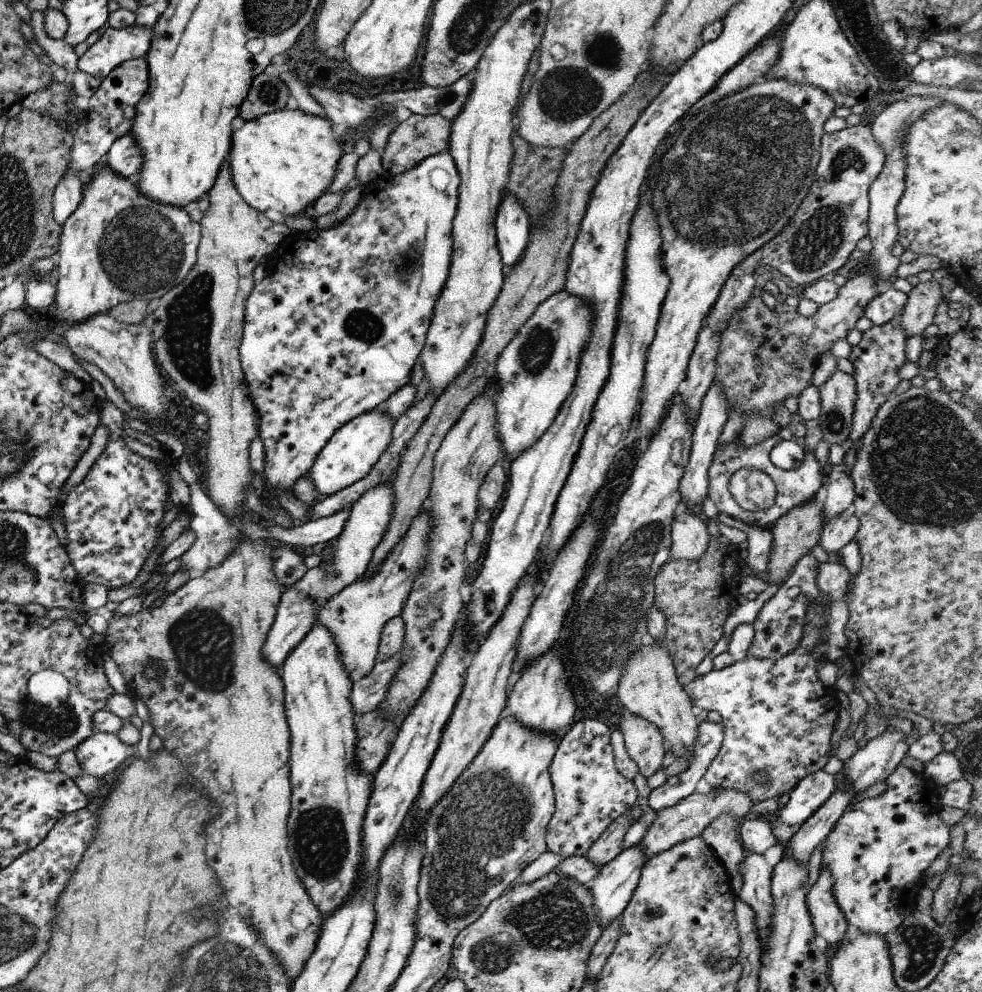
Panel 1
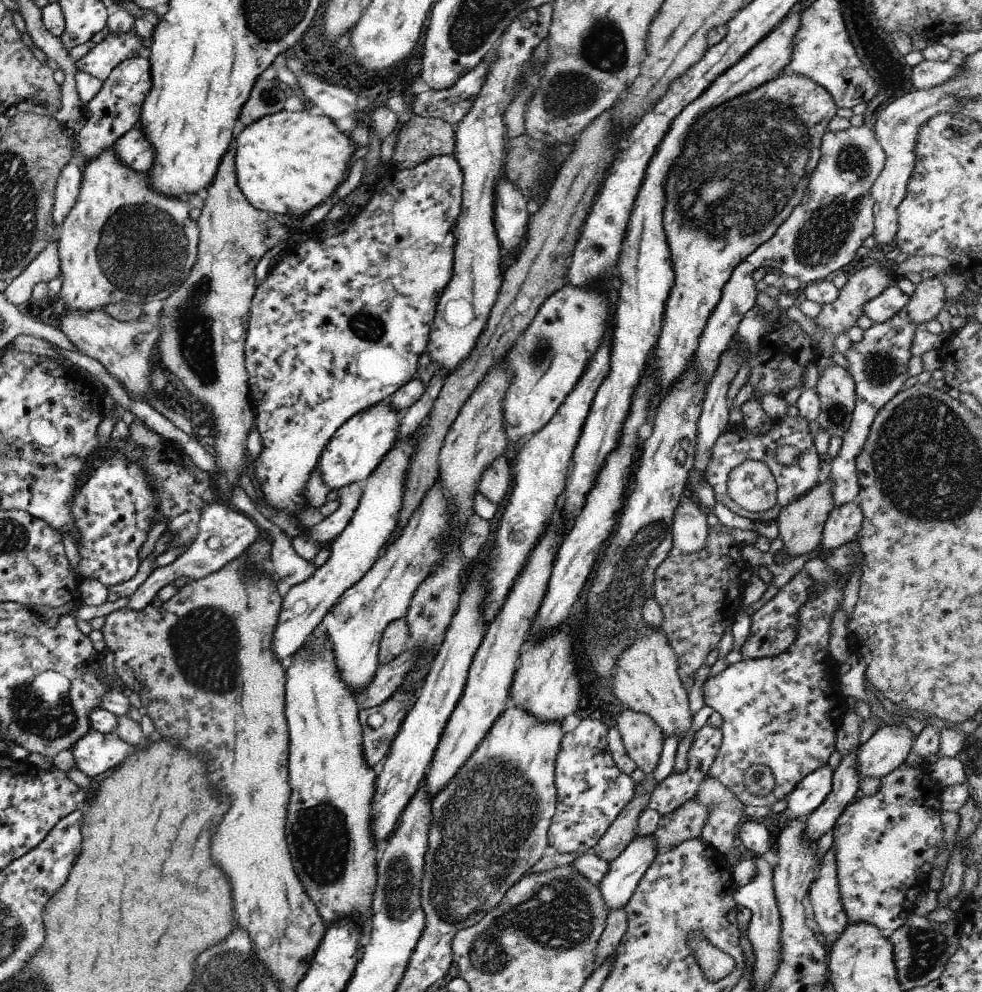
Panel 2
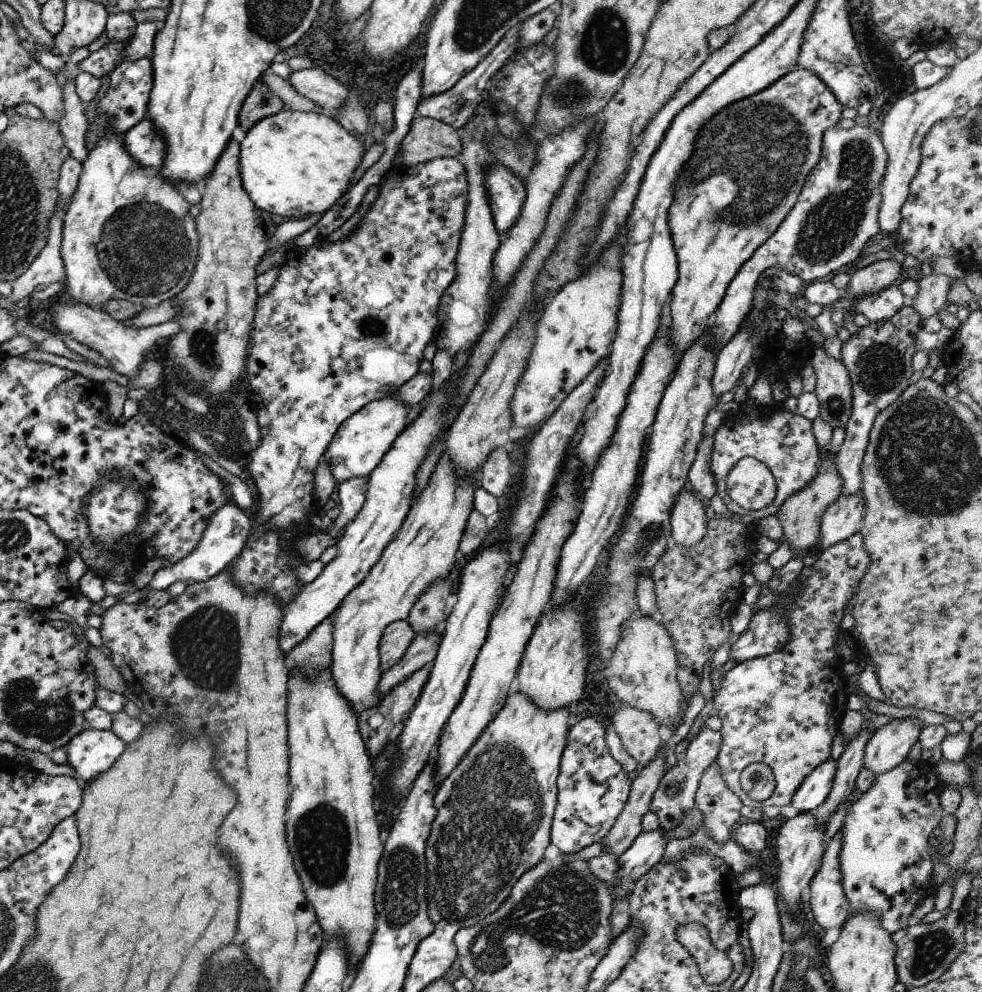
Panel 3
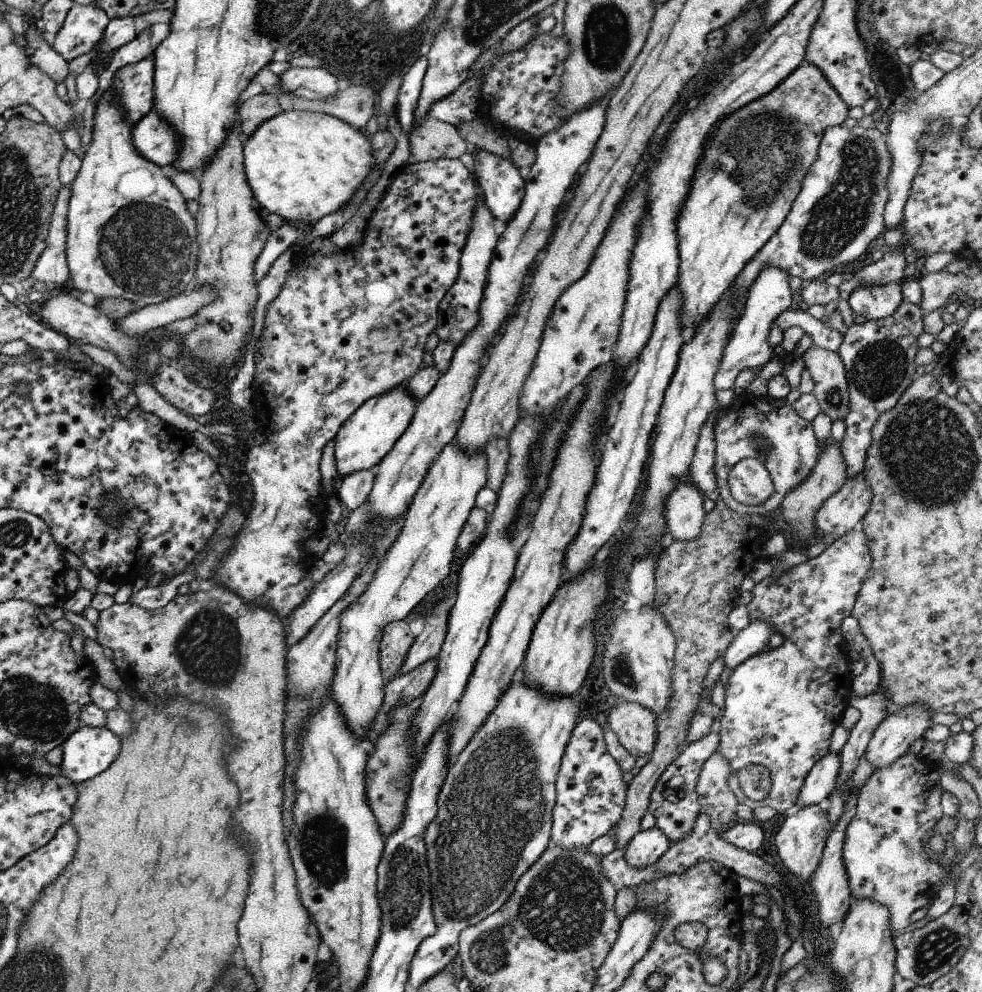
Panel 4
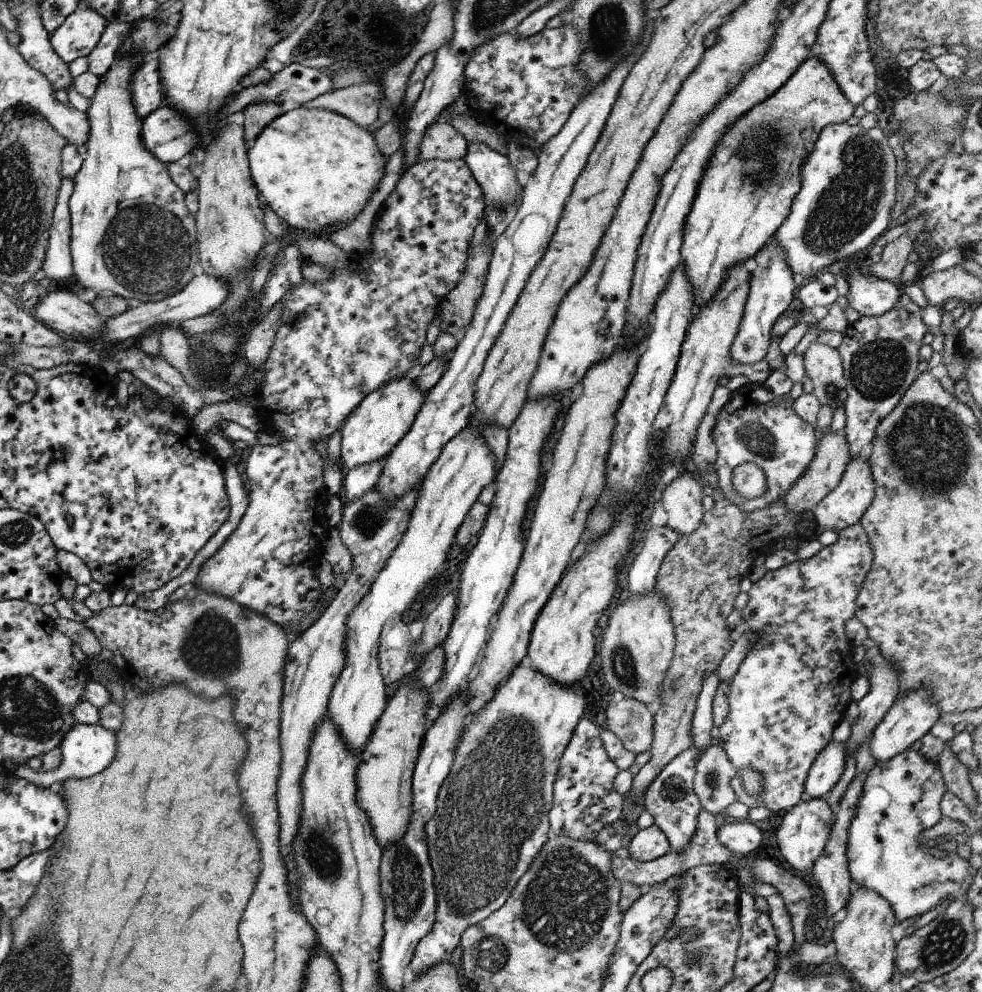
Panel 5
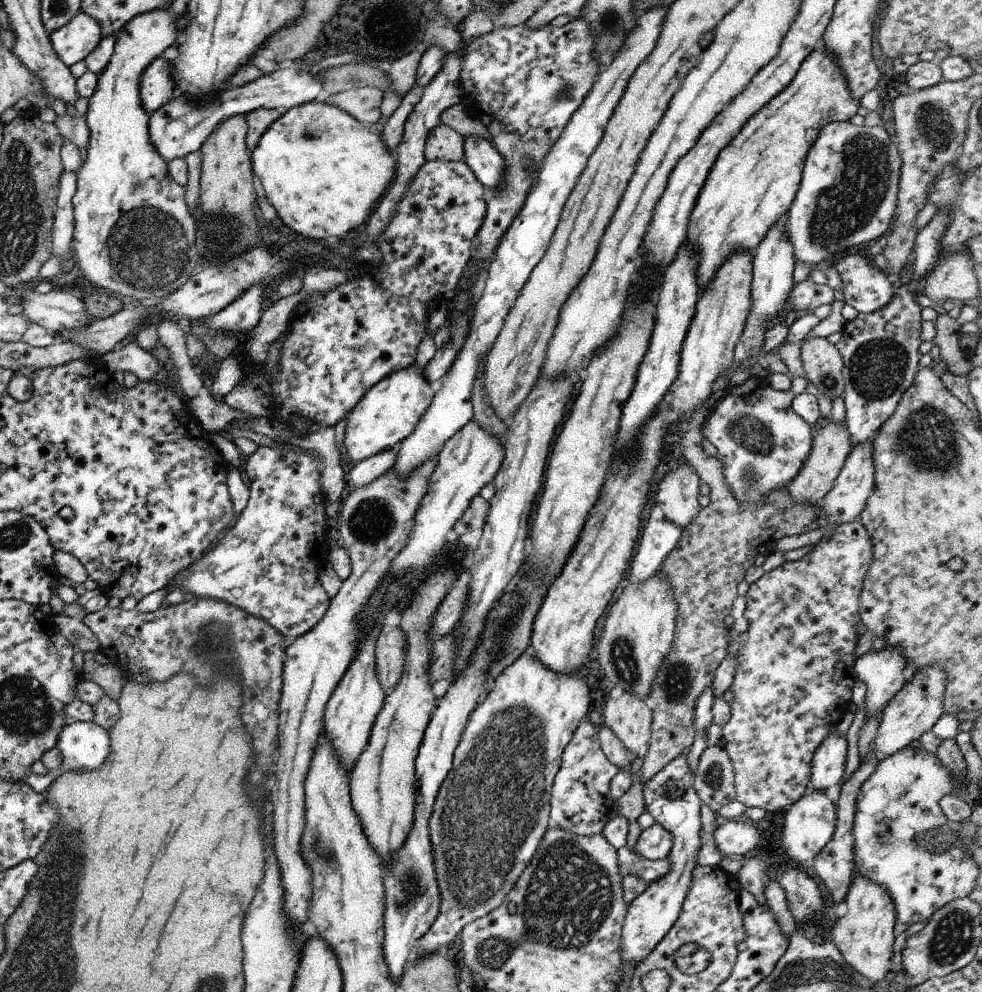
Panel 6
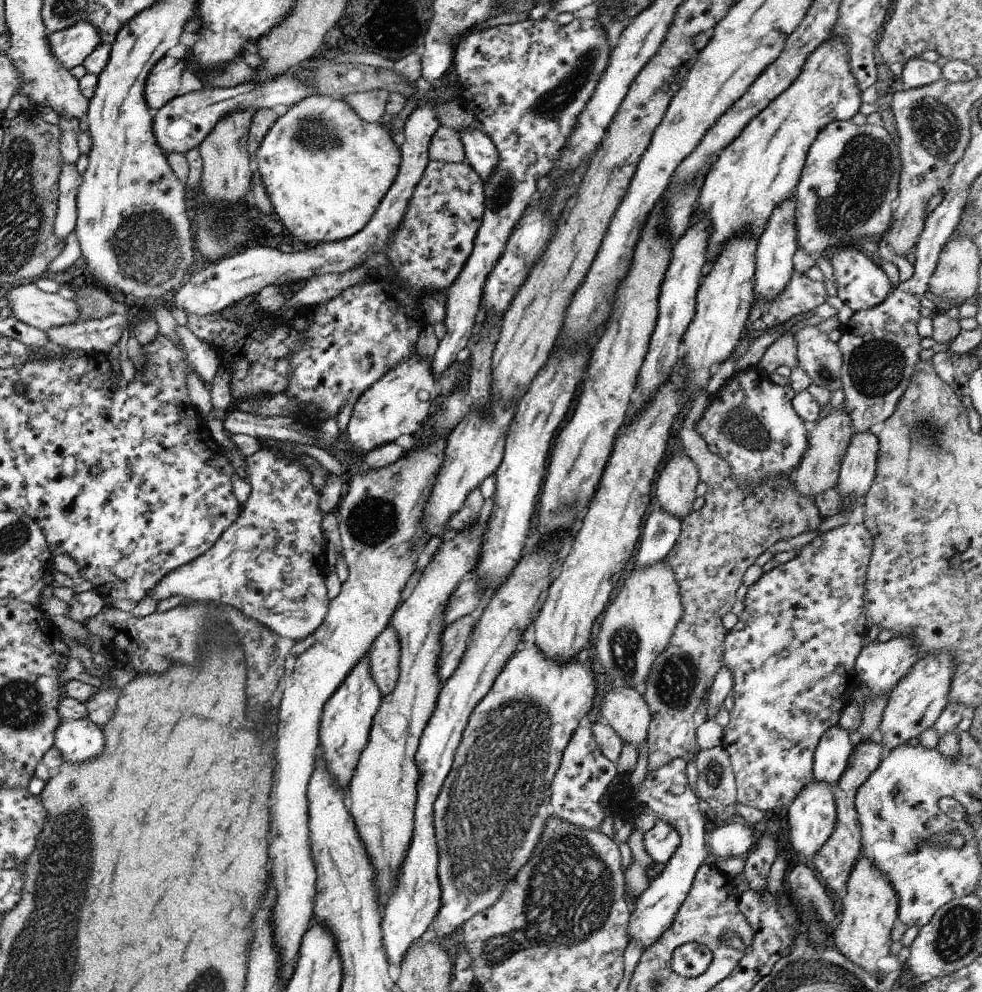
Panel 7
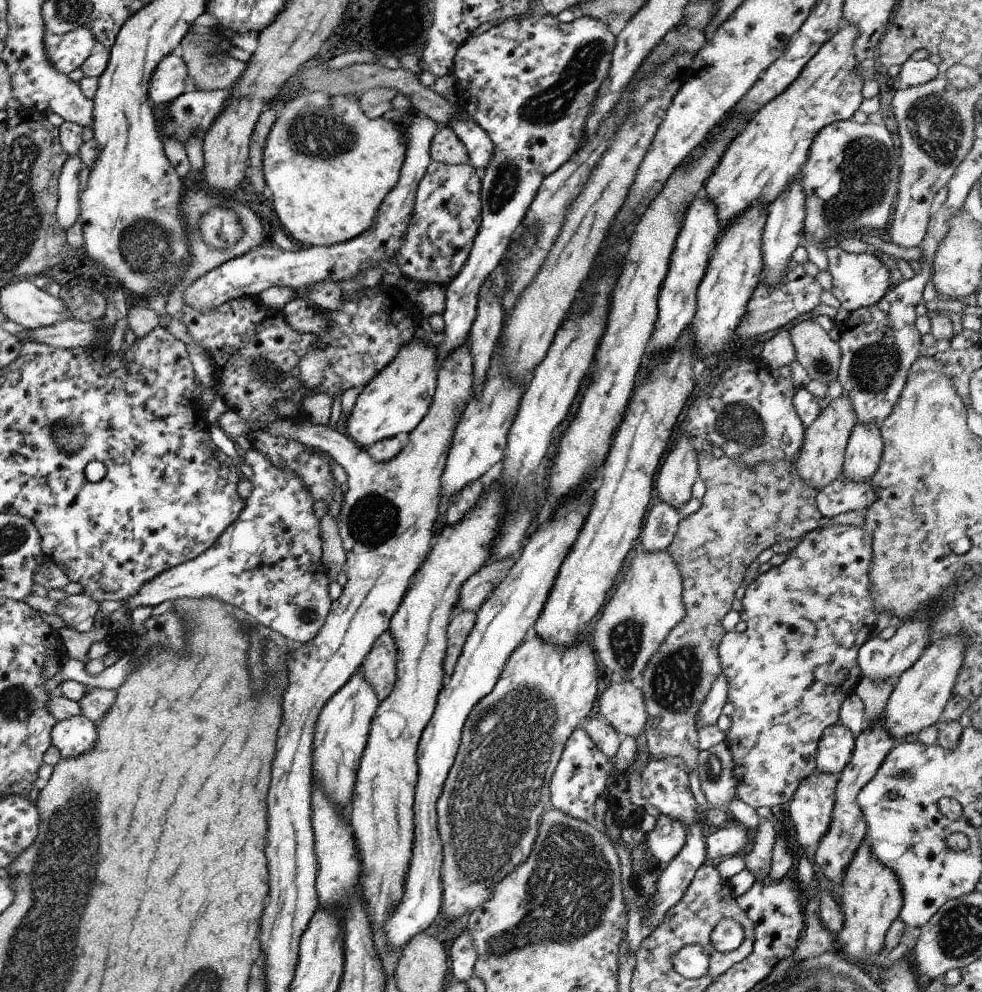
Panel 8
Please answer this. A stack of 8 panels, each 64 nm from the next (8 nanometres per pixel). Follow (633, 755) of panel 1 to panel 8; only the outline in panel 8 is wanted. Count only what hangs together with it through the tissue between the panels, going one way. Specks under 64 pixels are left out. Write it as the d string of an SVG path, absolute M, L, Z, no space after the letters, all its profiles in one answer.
M614 678L599 698L596 699L596 702L598 704L597 716L609 723L609 726L612 726L621 737L632 736L634 739L637 739L637 736L643 732L647 718L644 700L642 692L635 688L631 681Z

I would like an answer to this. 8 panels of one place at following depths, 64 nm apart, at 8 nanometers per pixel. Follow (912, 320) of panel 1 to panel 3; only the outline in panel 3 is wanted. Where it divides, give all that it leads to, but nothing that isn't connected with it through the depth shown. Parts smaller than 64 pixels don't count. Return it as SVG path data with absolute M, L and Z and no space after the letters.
M927 274L921 275L918 284L918 291L912 302L909 303L911 308L920 314L922 320L933 314L937 314L945 306L945 296L951 281L947 275L944 274Z

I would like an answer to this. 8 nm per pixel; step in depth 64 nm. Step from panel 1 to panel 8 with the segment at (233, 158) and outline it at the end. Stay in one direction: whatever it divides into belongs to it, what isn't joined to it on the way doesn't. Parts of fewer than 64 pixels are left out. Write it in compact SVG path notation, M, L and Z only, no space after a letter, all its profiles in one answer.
M309 91L292 95L288 99L284 99L283 110L281 116L277 116L275 122L271 125L269 134L266 136L264 147L262 150L262 173L266 188L266 195L269 196L273 210L283 230L290 238L307 244L311 247L328 247L337 243L342 243L354 239L358 234L365 232L372 221L375 220L379 205L385 195L396 185L399 169L404 161L404 152L406 149L405 133L399 131L397 123L383 117L374 119L367 118L362 113L358 103L358 94L347 95L328 95L323 91Z

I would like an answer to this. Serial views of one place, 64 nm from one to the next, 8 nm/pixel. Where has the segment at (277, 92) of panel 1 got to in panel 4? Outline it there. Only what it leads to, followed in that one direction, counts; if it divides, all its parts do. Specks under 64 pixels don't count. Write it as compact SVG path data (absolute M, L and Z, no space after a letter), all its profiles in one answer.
M265 92L248 98L237 107L241 122L237 128L245 138L249 138L254 130L266 120L281 112L277 96Z

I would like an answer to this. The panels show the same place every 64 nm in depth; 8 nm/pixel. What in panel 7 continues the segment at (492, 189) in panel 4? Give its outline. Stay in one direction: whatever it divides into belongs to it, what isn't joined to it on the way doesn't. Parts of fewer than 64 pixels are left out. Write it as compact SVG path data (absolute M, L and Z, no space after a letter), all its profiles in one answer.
M467 127L459 131L464 150L464 162L467 163L485 182L492 175L498 156L495 145L481 130Z

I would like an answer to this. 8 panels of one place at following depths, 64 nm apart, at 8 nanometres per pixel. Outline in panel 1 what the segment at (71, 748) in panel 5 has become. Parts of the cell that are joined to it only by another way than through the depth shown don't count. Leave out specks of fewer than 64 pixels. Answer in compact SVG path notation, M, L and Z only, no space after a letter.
M93 732L73 752L84 774L101 779L117 770L129 756L135 755L135 746L121 742L116 734Z

